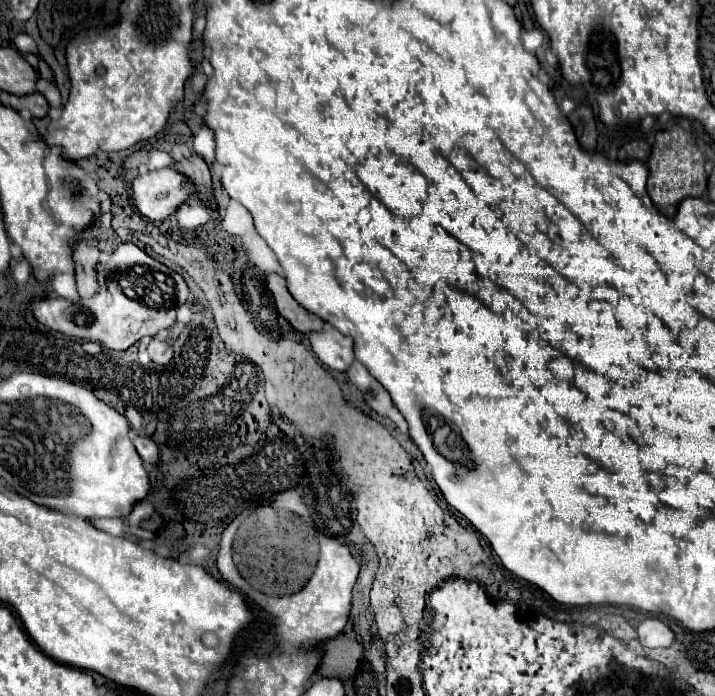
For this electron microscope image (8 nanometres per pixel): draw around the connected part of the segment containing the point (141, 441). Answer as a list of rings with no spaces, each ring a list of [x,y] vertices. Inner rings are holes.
[[[135,437],[133,443],[135,443],[141,459],[145,461],[145,465],[157,467],[157,463],[159,463],[159,449],[157,449],[157,445],[151,439],[147,439],[147,437]]]

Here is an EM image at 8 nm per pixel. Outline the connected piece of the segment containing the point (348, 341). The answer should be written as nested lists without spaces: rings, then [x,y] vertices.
[[[325,327],[323,331],[309,333],[311,347],[319,361],[335,371],[347,371],[355,359],[353,339],[339,333],[335,327]]]

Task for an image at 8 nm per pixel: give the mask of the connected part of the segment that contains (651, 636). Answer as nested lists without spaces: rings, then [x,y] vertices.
[[[657,617],[643,619],[637,627],[637,633],[639,633],[639,641],[651,649],[659,649],[659,647],[667,649],[675,643],[675,633]]]

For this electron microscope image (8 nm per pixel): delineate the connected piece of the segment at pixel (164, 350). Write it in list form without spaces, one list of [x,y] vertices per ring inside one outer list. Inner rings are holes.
[[[151,339],[147,351],[149,351],[151,361],[155,361],[159,365],[165,365],[173,357],[173,347],[167,345],[167,343],[163,343],[163,341],[159,341],[159,339]]]

